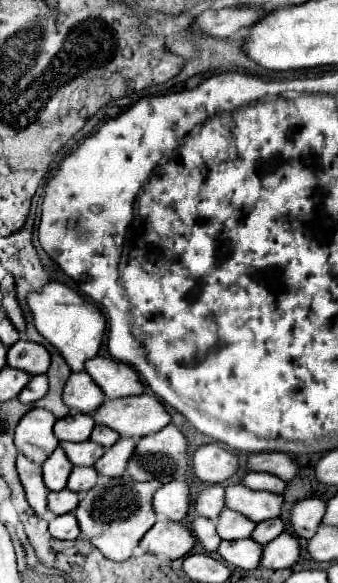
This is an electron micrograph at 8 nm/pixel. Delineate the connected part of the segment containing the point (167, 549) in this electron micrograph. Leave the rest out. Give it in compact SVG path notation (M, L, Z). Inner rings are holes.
M157 522L139 542L145 552L163 554L169 560L177 560L189 554L195 538L181 522Z

